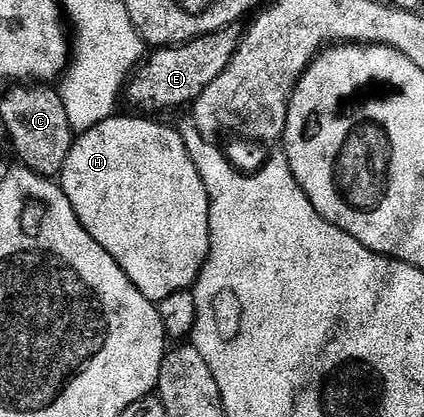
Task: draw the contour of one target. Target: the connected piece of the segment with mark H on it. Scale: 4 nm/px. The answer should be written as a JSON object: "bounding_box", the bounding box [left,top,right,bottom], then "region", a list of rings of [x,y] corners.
{"bounding_box":[59,115,209,303],"region":[[[145,115],[121,116],[108,117],[103,123],[91,127],[74,140],[71,151],[67,155],[67,163],[60,169],[59,184],[64,189],[67,199],[71,199],[73,209],[77,212],[77,218],[85,224],[90,235],[120,263],[122,271],[126,273],[131,279],[131,283],[146,299],[160,303],[168,296],[183,289],[192,290],[197,283],[197,276],[201,274],[201,268],[205,266],[205,260],[209,258],[209,196],[207,195],[207,187],[185,146],[185,139],[176,128],[160,125],[157,122],[160,120],[150,119]]]}

